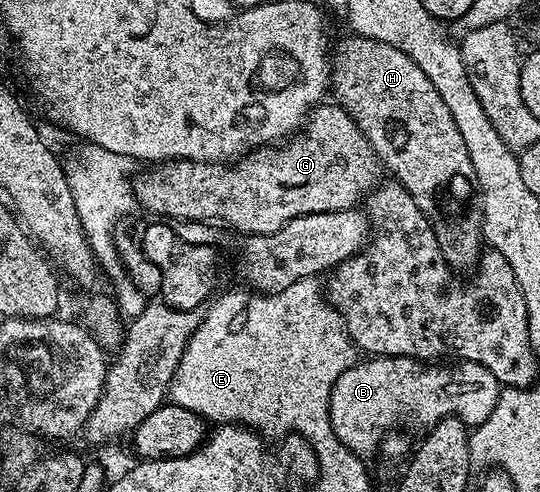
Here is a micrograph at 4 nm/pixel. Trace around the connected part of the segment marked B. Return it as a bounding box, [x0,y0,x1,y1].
[328,355,502,457]

